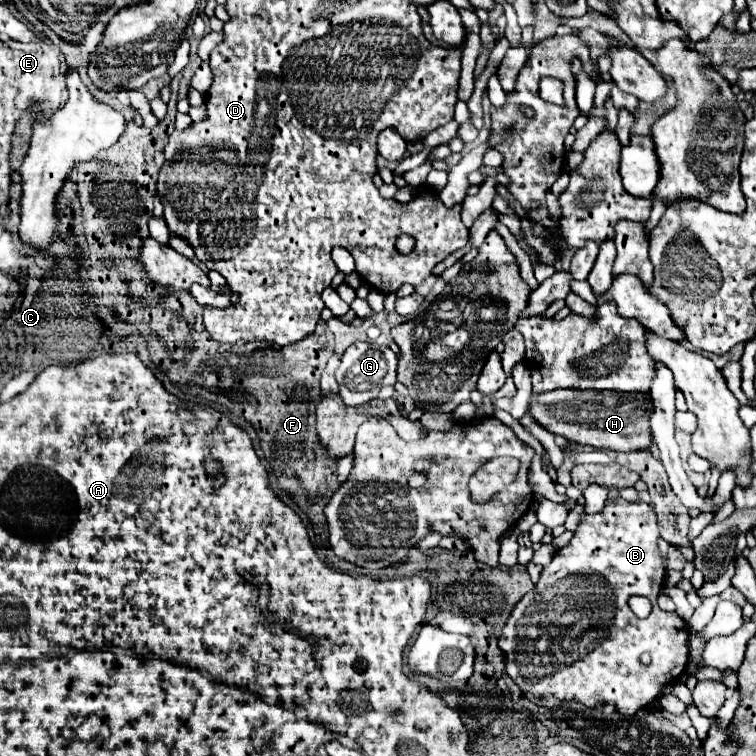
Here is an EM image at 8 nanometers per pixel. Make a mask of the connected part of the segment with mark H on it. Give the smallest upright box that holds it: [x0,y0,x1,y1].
[529,389,651,451]

